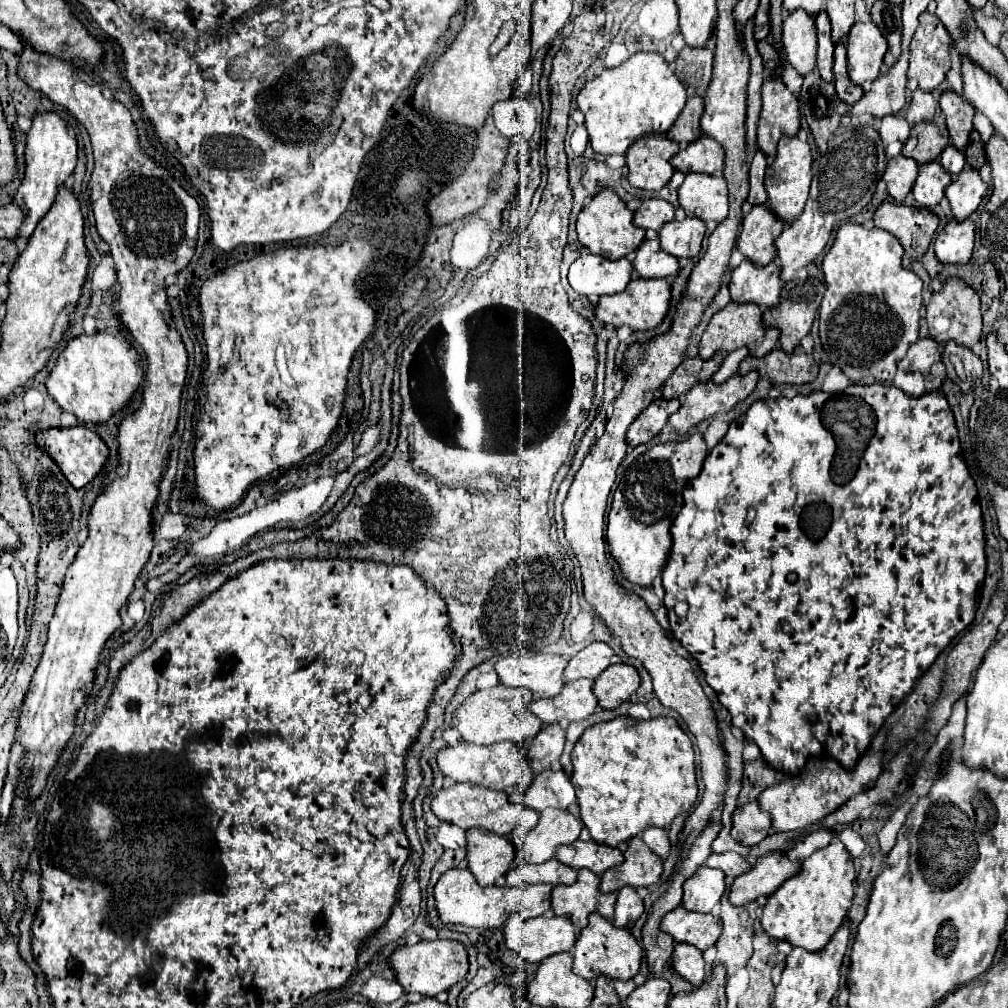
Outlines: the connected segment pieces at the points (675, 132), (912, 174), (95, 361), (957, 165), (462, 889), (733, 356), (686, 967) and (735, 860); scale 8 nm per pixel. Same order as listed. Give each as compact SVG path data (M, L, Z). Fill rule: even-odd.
M690 93L686 107L682 109L680 117L676 119L676 125L672 125L672 129L668 129L668 139L674 139L680 145L686 145L686 143L692 143L696 137L700 137L702 109L704 109L702 97L698 97L696 93Z
M898 155L888 159L884 181L888 183L888 193L896 203L902 203L902 199L910 193L916 177L918 177L918 165L910 157Z
M106 329L96 335L78 335L68 339L58 355L54 369L46 379L50 397L64 409L78 417L82 423L104 423L118 409L122 409L144 377L142 357L126 341L118 329Z
M948 145L948 147L944 147L944 153L940 155L940 163L948 173L958 175L964 169L966 159L964 159L962 151L958 151L954 145Z
M450 869L440 877L434 887L436 907L442 923L458 923L466 927L480 929L498 929L510 915L518 913L522 907L528 917L544 915L550 909L550 891L552 885L520 885L520 887L480 887L470 869Z
M746 347L728 353L728 357L726 357L724 363L720 365L720 369L718 369L716 375L712 377L712 381L714 381L714 383L722 383L722 381L726 381L728 377L736 375L736 371L738 371L738 363L740 363L746 355L748 355L748 349L746 349Z
M676 943L672 953L672 967L680 977L684 977L694 987L700 987L704 983L704 959L696 947L688 943Z
M730 851L728 853L710 853L710 857L704 861L704 865L722 869L728 879L738 877L750 869L750 865L746 863L746 859L742 855L730 853Z

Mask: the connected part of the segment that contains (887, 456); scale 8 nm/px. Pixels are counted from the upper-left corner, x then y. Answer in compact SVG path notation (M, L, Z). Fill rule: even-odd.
M851 384L846 391L832 395L832 401L824 405L824 425L832 429L832 437L828 437L828 429L820 425L820 401L824 401L822 391L808 397L796 395L794 399L762 399L754 401L742 417L730 423L724 439L708 451L702 473L692 479L684 491L684 505L672 523L672 549L662 571L662 585L666 589L664 607L668 611L672 635L698 661L706 675L704 681L718 693L718 701L728 709L732 725L740 727L746 739L760 747L766 763L792 775L804 769L810 755L832 755L846 769L858 763L868 751L872 737L898 707L902 697L910 693L916 679L932 665L938 653L974 621L976 593L986 571L986 539L978 493L960 455L958 429L944 393L932 391L912 399L890 385ZM678 601L688 603L688 613L684 617L674 613ZM810 713L818 715L818 723L808 723L806 715Z

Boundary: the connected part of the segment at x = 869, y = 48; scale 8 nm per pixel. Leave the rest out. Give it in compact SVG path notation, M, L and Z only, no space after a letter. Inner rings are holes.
M872 21L866 23L854 23L848 33L848 45L846 45L846 59L848 59L848 77L854 85L862 85L866 81L874 81L882 71L882 59L888 45L872 25Z

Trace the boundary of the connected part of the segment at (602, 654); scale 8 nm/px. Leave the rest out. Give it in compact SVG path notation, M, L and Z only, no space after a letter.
M594 641L568 661L568 667L564 669L564 681L576 681L582 677L596 679L612 663L612 657L614 651L606 643Z

